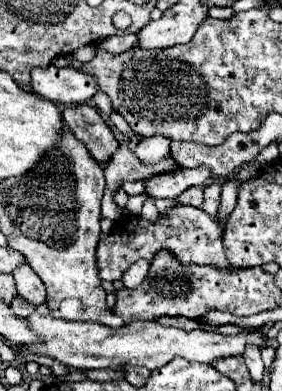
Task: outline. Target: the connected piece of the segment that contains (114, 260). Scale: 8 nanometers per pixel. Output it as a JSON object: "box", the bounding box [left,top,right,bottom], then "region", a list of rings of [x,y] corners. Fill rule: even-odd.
{"box":[96,205,232,281],"region":[[[176,205],[166,213],[162,213],[158,223],[150,223],[140,217],[126,217],[118,221],[114,231],[98,243],[96,261],[100,269],[100,279],[120,281],[124,271],[132,263],[136,263],[140,257],[150,261],[160,249],[168,249],[182,263],[198,263],[198,265],[218,267],[224,271],[232,269],[226,259],[226,247],[222,243],[222,227],[210,215],[206,215],[196,207]]]}

